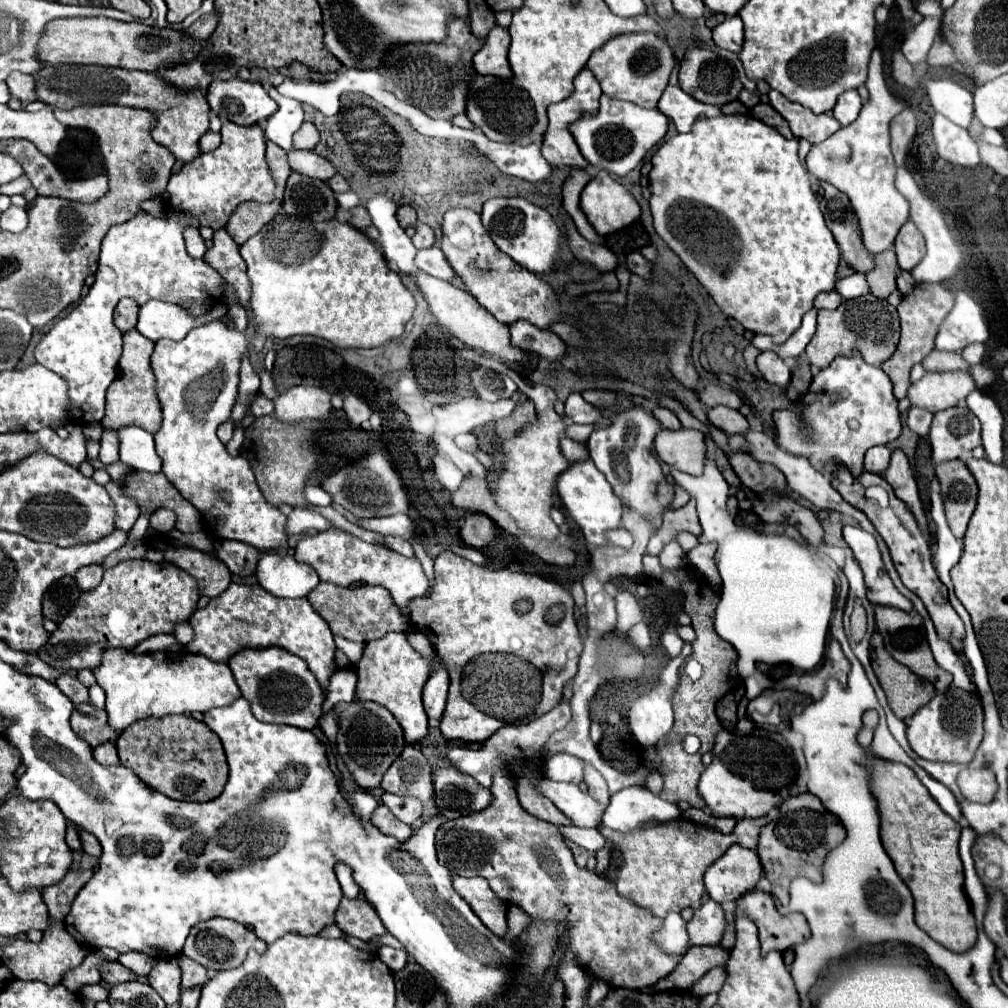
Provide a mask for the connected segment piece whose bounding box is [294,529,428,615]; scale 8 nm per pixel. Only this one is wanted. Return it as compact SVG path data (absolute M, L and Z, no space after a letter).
M326 529L314 535L302 535L296 545L294 557L296 561L314 567L316 573L320 575L320 581L328 581L340 587L350 587L350 585L360 585L360 583L386 587L394 603L404 611L404 615L410 613L408 601L414 597L422 597L428 591L428 579L418 559L408 559L382 545L364 543L362 539L350 533L344 533L340 529Z

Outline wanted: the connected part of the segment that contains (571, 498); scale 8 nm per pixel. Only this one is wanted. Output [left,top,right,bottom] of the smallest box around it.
[556,459,622,545]

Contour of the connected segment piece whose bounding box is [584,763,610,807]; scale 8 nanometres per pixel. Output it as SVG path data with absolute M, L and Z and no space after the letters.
M584 763L584 781L586 781L586 785L588 785L588 793L590 793L602 807L606 807L608 801L610 801L606 781L604 781L604 777L596 771L596 767L590 765L590 763Z

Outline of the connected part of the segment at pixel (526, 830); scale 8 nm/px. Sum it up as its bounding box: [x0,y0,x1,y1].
[436,773,682,989]

